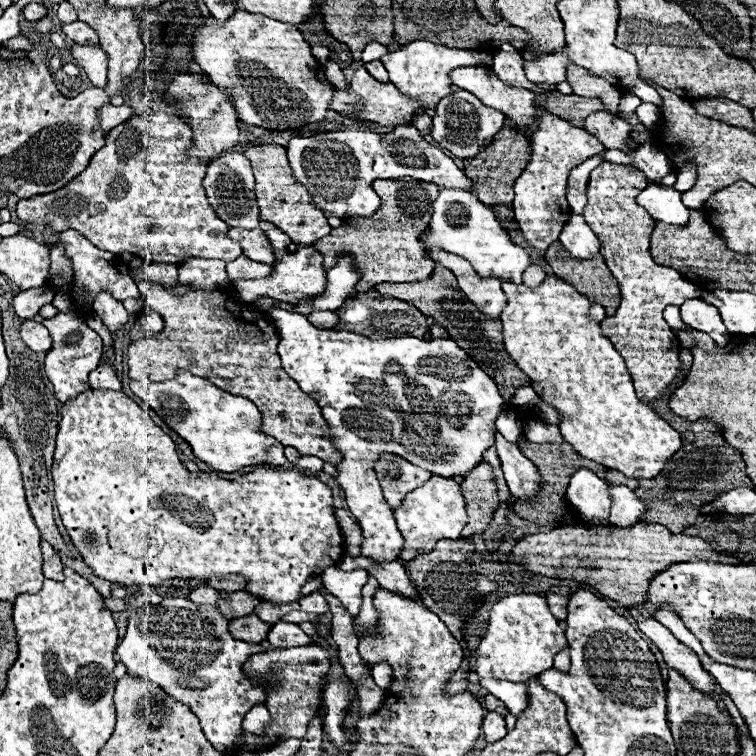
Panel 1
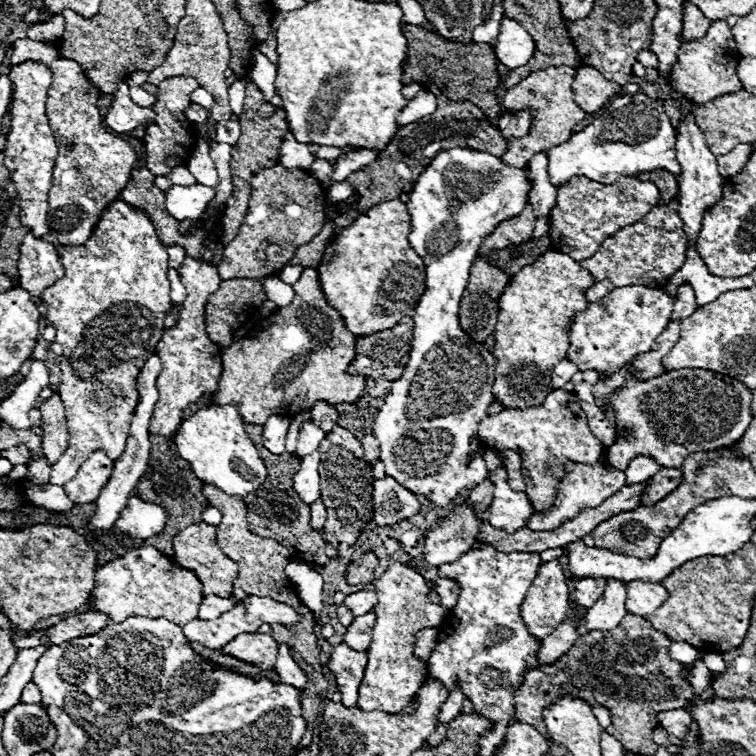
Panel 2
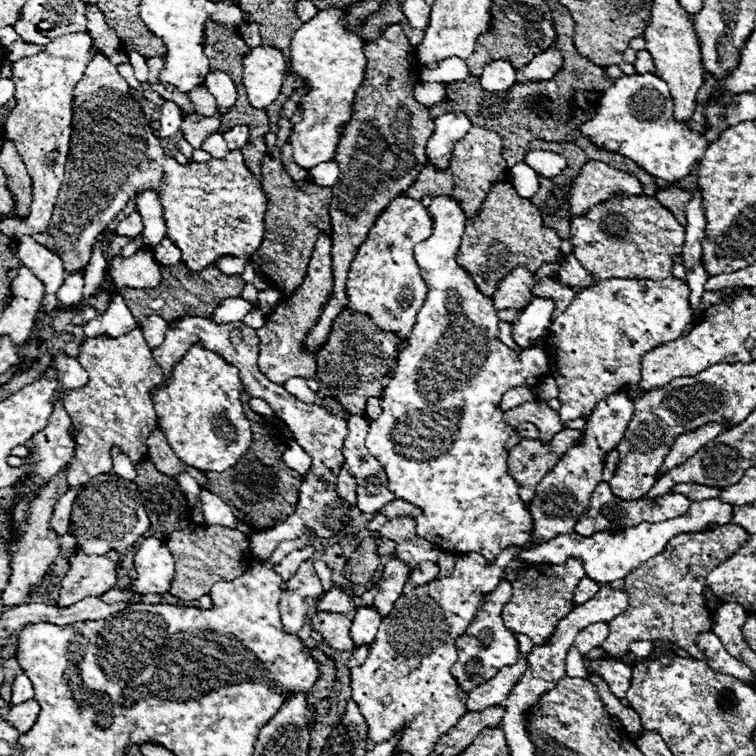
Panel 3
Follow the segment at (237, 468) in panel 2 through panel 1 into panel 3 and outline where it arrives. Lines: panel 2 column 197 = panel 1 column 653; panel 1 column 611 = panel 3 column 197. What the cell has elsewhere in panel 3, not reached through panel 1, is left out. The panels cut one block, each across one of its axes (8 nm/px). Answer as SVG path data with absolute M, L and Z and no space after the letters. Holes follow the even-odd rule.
M200 342L174 364L166 386L154 394L152 402L156 406L158 428L162 428L170 448L182 462L204 472L224 472L240 460L252 444L252 428L244 416L240 394L238 368L222 360L216 352L206 350Z

